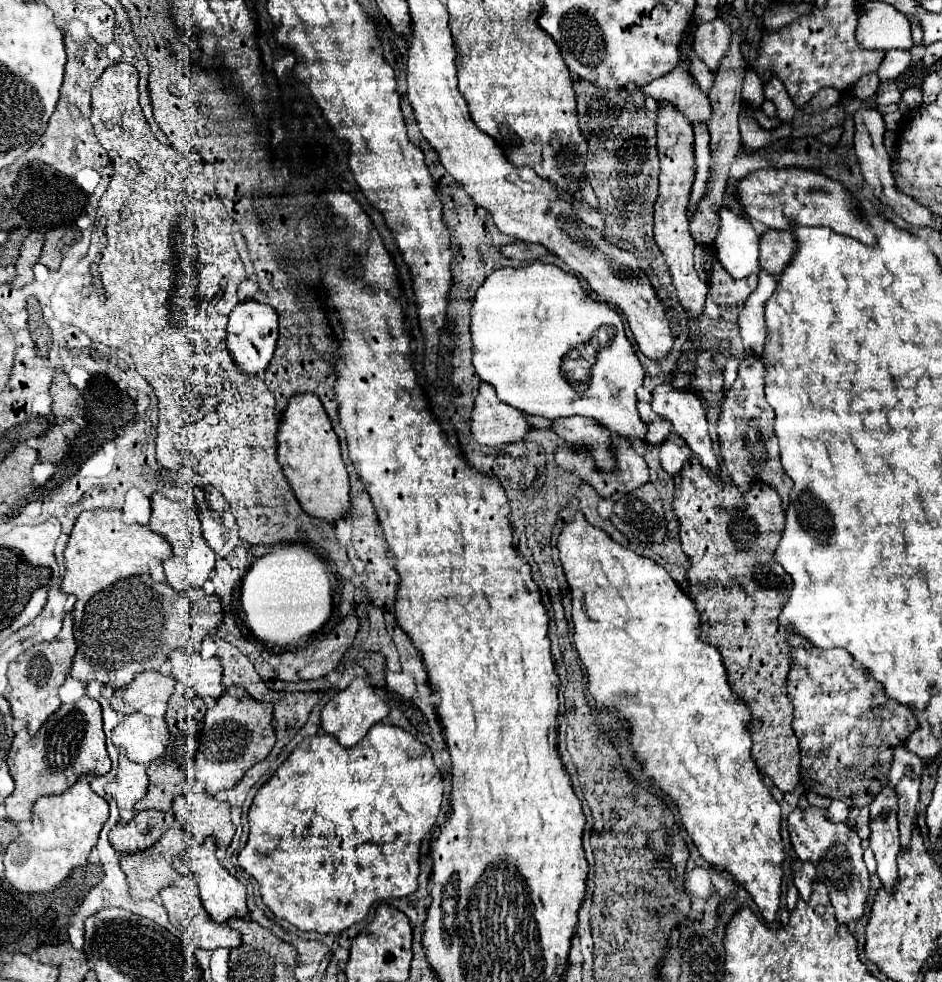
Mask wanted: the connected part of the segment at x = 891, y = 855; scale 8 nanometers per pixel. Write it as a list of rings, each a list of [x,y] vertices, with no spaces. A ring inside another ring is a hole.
[[[888,813],[888,819],[878,817],[870,823],[872,835],[870,835],[870,849],[874,851],[878,871],[876,875],[882,881],[882,887],[886,891],[892,891],[894,879],[896,879],[896,857],[900,847],[900,835],[898,835],[898,821],[894,813]]]

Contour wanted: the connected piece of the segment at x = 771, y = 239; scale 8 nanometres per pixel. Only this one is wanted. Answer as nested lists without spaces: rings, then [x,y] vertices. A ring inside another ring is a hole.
[[[766,231],[760,237],[760,265],[770,275],[778,277],[790,263],[796,251],[794,231]]]

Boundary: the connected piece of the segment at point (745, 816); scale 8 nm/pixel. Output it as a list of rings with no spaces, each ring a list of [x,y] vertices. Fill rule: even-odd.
[[[576,513],[572,523],[564,525],[558,537],[558,551],[560,551],[560,563],[564,567],[568,585],[570,585],[570,593],[572,593],[572,623],[574,623],[574,643],[576,643],[576,651],[580,655],[580,661],[586,665],[588,671],[588,689],[594,695],[596,703],[600,709],[604,711],[612,711],[616,715],[622,715],[630,721],[632,725],[632,751],[638,755],[644,773],[652,779],[654,785],[662,787],[664,793],[670,795],[670,799],[678,805],[680,815],[682,815],[682,823],[686,827],[686,833],[690,835],[690,839],[694,841],[694,845],[698,847],[700,855],[710,863],[712,869],[716,869],[718,873],[728,873],[732,877],[734,883],[738,883],[740,887],[744,887],[752,901],[758,905],[762,917],[772,923],[776,919],[776,911],[780,907],[780,893],[782,893],[782,863],[786,859],[784,855],[784,843],[780,837],[780,805],[774,801],[774,797],[770,795],[770,791],[766,789],[766,785],[762,783],[762,775],[752,759],[752,733],[748,729],[748,723],[752,721],[752,713],[748,709],[748,705],[732,691],[730,683],[728,683],[728,675],[726,675],[726,667],[722,663],[722,655],[716,647],[706,645],[700,639],[700,615],[694,607],[694,603],[690,601],[690,597],[674,583],[674,579],[666,573],[664,567],[656,565],[654,561],[636,555],[634,551],[622,547],[620,543],[612,541],[602,529],[592,527],[586,523],[586,519],[582,517],[582,513]]]

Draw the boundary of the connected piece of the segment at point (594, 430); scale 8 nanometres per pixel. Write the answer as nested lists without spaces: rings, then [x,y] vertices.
[[[562,417],[552,421],[552,431],[574,447],[586,447],[600,471],[612,471],[616,459],[612,455],[612,435],[610,431],[598,427],[594,419],[588,417]]]

